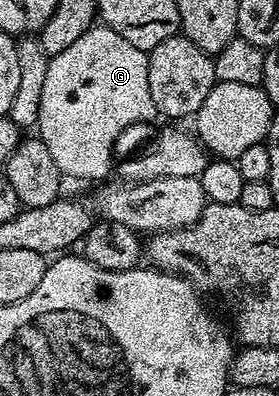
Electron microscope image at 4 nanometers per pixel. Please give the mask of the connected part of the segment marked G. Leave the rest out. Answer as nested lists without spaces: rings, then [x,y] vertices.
[[[104,26],[89,28],[87,34],[83,34],[83,38],[78,38],[71,46],[67,46],[67,50],[63,50],[63,54],[50,56],[49,65],[47,66],[47,78],[43,81],[43,98],[39,98],[39,118],[37,119],[36,131],[39,133],[39,139],[47,146],[47,150],[51,150],[51,158],[55,158],[55,166],[59,166],[59,170],[66,177],[74,176],[77,180],[101,180],[108,172],[112,173],[115,168],[113,147],[116,146],[117,139],[128,128],[133,128],[136,124],[141,124],[144,120],[154,119],[157,116],[155,102],[151,102],[151,86],[147,86],[148,65],[149,58],[146,52],[131,46],[131,42],[127,42],[127,38],[115,34],[115,30]]]

